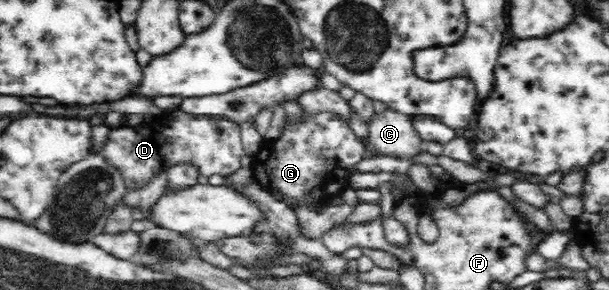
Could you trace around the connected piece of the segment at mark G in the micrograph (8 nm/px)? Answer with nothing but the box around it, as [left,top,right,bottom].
[252,109,374,211]

